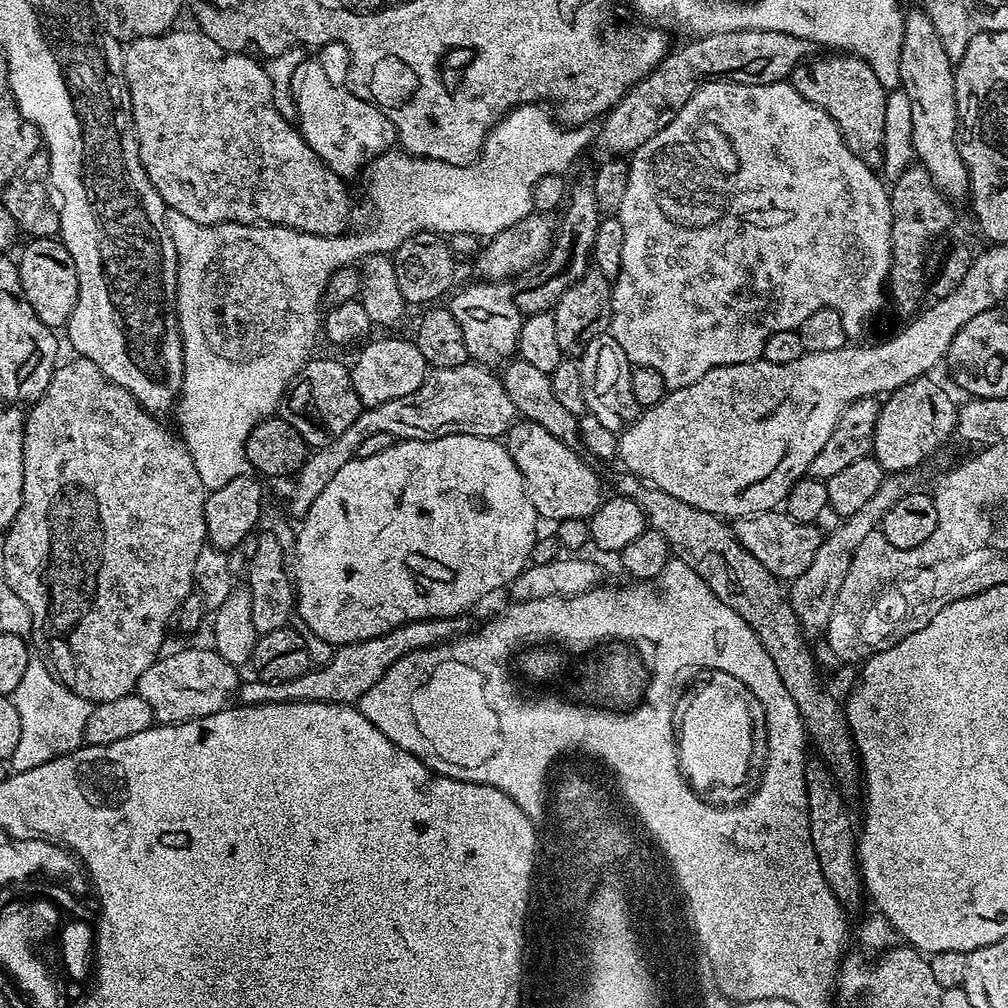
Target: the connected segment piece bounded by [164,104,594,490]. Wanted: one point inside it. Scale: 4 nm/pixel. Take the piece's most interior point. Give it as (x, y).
(248, 297)

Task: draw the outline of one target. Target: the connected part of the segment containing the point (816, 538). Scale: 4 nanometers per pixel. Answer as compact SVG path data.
M783 510L741 516L731 525L731 530L741 546L758 558L780 582L791 582L798 578L798 574L810 566L814 554L818 554L818 546L825 537L816 524L798 522Z

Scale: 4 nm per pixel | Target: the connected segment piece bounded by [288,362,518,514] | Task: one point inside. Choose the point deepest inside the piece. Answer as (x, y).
(469, 399)

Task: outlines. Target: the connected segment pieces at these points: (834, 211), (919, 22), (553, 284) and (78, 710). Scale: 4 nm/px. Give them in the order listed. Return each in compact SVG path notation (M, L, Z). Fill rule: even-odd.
M711 80L708 84L700 85L698 91L690 98L690 102L686 102L686 106L682 106L682 110L678 110L676 117L665 128L658 130L658 134L654 134L654 138L650 138L650 142L646 142L639 150L633 152L630 157L626 194L622 198L622 206L618 213L626 239L622 245L622 270L618 270L618 278L612 281L610 335L616 339L618 346L622 346L626 358L632 365L637 368L658 370L658 374L662 374L662 378L669 390L690 386L694 382L698 382L698 378L702 378L702 374L706 374L715 368L761 359L763 348L772 334L778 331L799 329L800 324L806 322L806 318L810 318L810 314L814 314L814 310L822 310L823 308L838 310L838 315L842 318L842 326L846 326L846 334L850 338L856 338L859 332L867 330L868 323L879 314L880 307L886 304L886 281L888 271L892 265L892 239L890 238L890 230L892 229L892 197L885 181L879 175L877 177L876 175L877 173L873 169L866 166L866 162L862 162L852 153L850 146L846 146L846 142L842 138L838 126L830 118L830 114L826 114L818 106L806 102L806 98L802 98L802 94L798 94L798 90L794 90L791 83L731 84L728 80Z
M909 11L904 17L904 37L900 50L900 88L909 100L913 122L912 146L919 167L925 168L942 195L953 202L969 195L968 171L962 162L956 138L956 74L954 62L946 58L942 42L934 31L927 11Z
M591 183L572 184L558 220L556 240L552 243L552 251L543 265L521 277L514 288L516 305L524 316L533 316L539 312L552 312L560 295L574 282L583 278L592 264L594 237L598 235L598 226L602 213L594 198Z
M29 659L26 674L22 677L22 682L18 682L18 690L12 692L10 699L14 702L14 706L18 710L18 718L22 722L22 742L18 742L18 747L14 749L10 761L12 772L34 770L34 766L42 766L54 758L74 752L84 744L86 718L90 718L93 704L86 698L74 694L64 685L63 680L56 679L53 669L43 659Z

